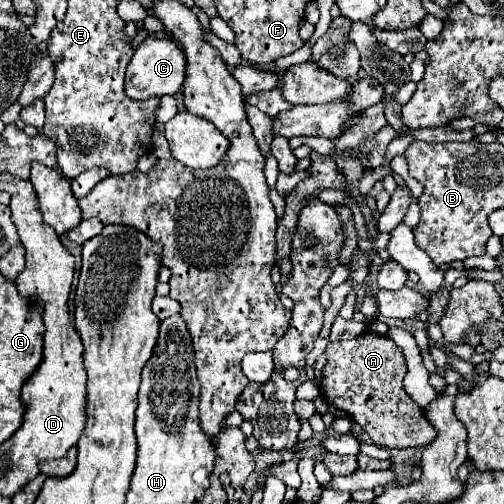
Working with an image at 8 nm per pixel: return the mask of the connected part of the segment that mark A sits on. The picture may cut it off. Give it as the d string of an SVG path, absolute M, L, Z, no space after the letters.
M364 332L352 340L330 342L326 348L328 364L320 390L328 404L354 418L362 430L378 446L386 448L416 448L434 440L434 428L426 420L424 410L410 400L402 380L406 376L406 362L400 348L388 336Z

